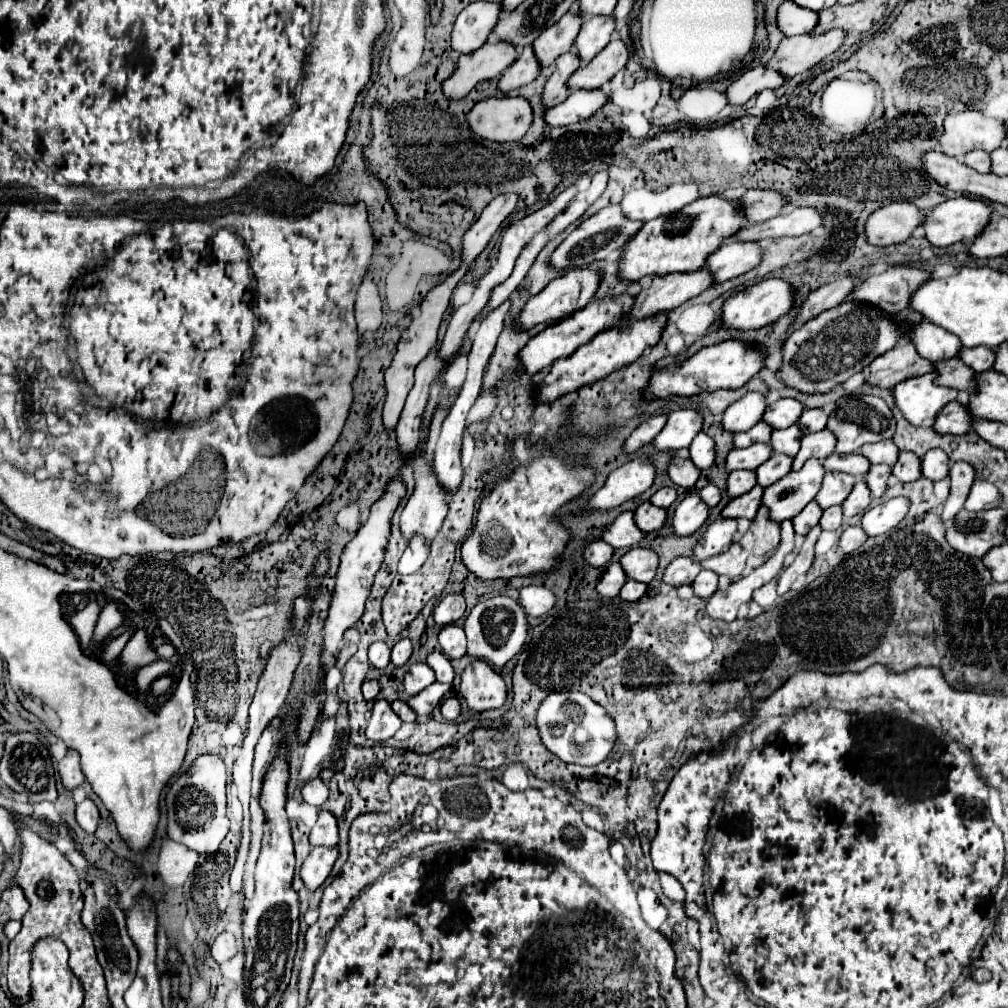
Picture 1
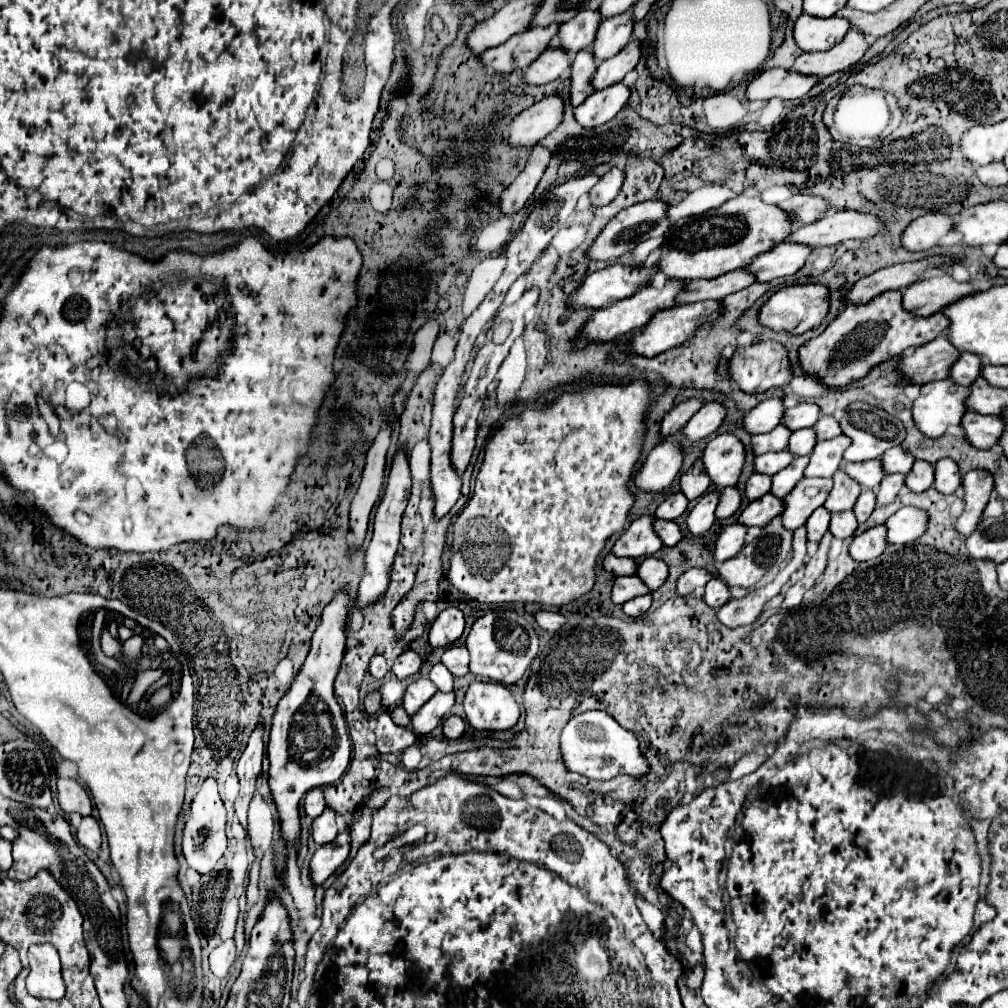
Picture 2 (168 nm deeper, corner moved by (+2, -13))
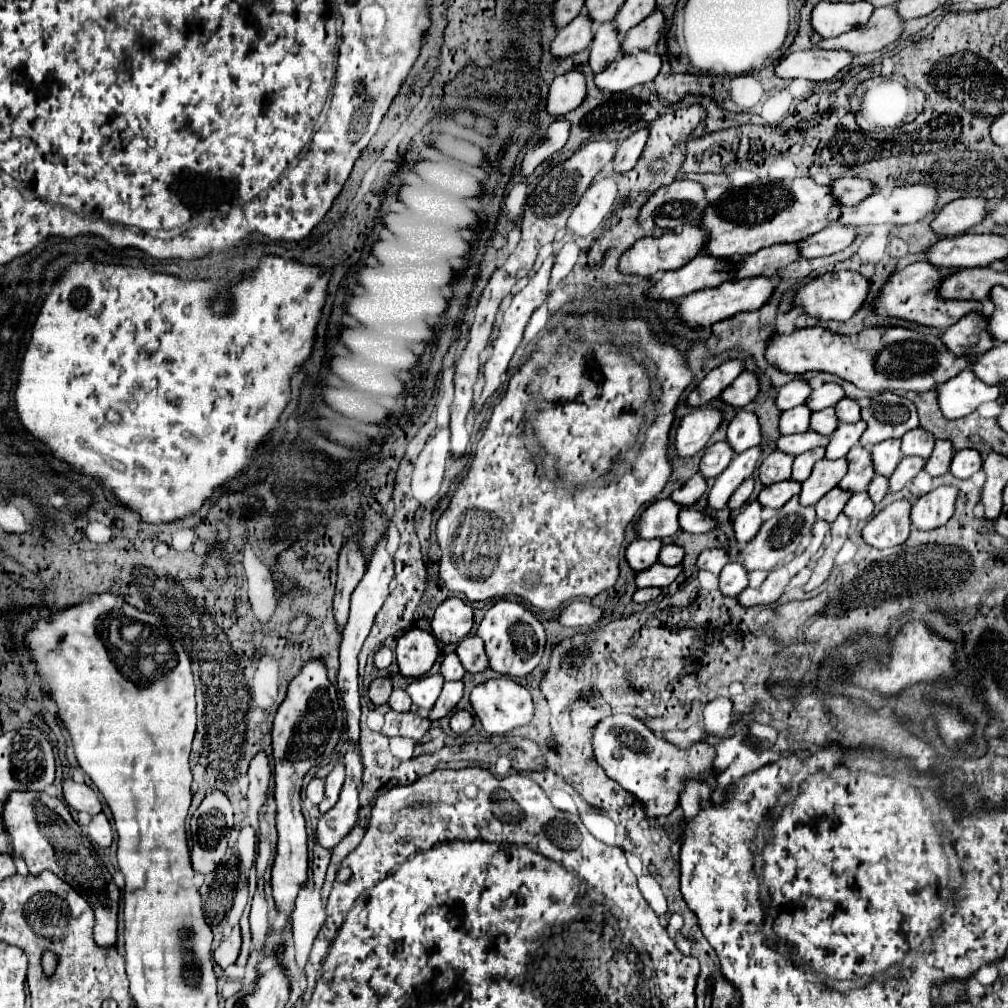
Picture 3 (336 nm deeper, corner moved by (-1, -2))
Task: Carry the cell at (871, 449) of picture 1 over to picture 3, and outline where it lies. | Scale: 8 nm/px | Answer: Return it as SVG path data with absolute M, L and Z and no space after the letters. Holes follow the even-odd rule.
M915 428L915 430L909 430L907 434L903 434L901 452L903 452L903 456L921 456L927 460L931 456L933 444L935 444L935 438L931 438L931 434L927 434L927 430Z

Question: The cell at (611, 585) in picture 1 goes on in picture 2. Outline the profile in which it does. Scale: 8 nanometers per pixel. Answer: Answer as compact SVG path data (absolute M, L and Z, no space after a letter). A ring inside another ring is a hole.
M636 575L616 577L614 587L612 587L612 601L616 605L622 605L622 603L634 599L636 595L648 595L648 593L652 593L652 589L648 589Z

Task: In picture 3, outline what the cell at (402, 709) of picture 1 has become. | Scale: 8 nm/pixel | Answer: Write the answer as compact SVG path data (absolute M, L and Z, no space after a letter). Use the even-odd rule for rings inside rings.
M393 690L389 698L389 706L395 712L409 712L411 710L411 698L405 690Z

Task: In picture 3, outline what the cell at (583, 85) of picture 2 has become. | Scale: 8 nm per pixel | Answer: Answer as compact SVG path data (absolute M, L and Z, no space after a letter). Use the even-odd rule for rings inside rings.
M613 22L599 24L589 46L589 66L593 74L603 72L619 54L619 34Z

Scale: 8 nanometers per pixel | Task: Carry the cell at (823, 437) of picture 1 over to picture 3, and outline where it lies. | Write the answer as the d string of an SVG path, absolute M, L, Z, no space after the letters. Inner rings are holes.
M859 420L855 424L843 424L843 422L839 422L837 430L829 436L829 444L825 448L825 458L829 458L829 460L843 458L851 450L851 446L859 442L865 426L867 424L863 420Z

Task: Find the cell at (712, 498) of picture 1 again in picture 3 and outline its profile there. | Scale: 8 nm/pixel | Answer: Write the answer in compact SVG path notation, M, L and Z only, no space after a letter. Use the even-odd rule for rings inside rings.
M749 478L749 480L745 480L735 492L733 492L733 496L729 498L729 502L727 502L727 508L729 510L737 510L737 508L741 508L745 502L747 502L747 498L751 496L751 492L753 492L753 486L755 486L755 482Z

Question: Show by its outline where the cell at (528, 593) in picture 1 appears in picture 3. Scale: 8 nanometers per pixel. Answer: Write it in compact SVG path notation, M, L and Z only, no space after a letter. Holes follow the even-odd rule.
M583 600L571 602L559 614L559 622L563 626L595 626L599 618L601 618L601 608Z

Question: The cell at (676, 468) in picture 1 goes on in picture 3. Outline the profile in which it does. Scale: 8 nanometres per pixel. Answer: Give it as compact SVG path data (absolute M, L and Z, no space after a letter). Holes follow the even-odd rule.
M717 442L713 446L705 448L705 454L699 464L699 474L703 478L717 478L731 462L733 450L727 446L727 442Z

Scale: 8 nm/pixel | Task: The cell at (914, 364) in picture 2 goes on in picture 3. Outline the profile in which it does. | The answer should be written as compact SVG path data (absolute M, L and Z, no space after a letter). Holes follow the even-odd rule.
M967 314L943 332L941 342L947 346L949 352L953 352L955 356L975 356L995 346L995 342L991 342L987 334L975 334L977 318L979 314Z

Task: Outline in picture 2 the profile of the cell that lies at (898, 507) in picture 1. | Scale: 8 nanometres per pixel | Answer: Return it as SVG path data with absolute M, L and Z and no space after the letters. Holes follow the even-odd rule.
M902 507L888 521L888 543L912 543L928 529L928 513L916 507Z

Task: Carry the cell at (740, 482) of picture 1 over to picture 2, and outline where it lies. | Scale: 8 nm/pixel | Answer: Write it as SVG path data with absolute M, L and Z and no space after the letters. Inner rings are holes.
M754 473L754 475L748 479L748 483L746 483L746 497L748 497L750 501L760 499L760 495L766 495L766 493L770 491L770 487L772 487L770 481L772 481L770 475Z

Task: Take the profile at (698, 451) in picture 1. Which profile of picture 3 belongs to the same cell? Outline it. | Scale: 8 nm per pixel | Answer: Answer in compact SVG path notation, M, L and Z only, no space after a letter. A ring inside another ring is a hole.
M739 410L735 418L727 426L727 442L735 450L735 454L741 454L761 442L759 422L753 412Z

